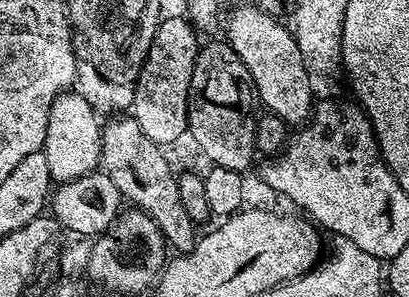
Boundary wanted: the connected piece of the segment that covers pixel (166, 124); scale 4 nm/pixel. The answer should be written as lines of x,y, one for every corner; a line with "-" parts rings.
163,16
159,20
148,55
142,60
132,106
134,121
140,123
140,131
144,131
152,143
165,147
188,133
188,95
192,67
200,48
198,38
194,25
185,16

